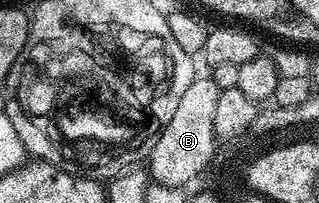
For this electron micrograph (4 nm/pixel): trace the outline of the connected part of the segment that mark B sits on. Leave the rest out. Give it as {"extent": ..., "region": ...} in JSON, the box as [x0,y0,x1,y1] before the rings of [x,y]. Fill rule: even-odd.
{"extent":[147,75,220,187],"region":[[[209,75],[194,76],[191,87],[183,91],[183,99],[179,99],[175,115],[171,115],[171,119],[161,129],[161,134],[155,138],[148,150],[150,153],[147,169],[156,184],[185,187],[192,183],[200,172],[209,168],[215,157],[213,148],[218,148],[219,145],[215,135],[215,106],[220,94],[220,87]]]}

